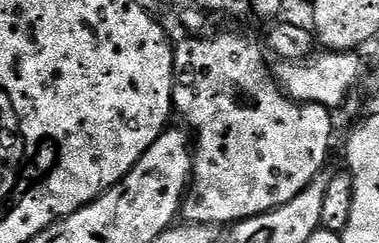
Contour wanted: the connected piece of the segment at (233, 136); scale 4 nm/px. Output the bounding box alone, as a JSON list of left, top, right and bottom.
[172,31,333,225]

